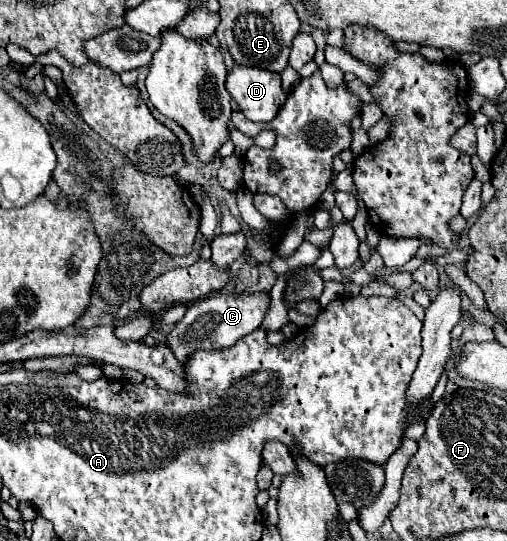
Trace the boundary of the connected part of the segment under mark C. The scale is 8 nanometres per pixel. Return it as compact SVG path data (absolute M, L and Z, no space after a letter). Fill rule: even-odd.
M255 292L255 294L213 294L203 300L197 300L189 304L185 316L177 326L167 334L167 342L171 344L171 350L177 360L183 362L187 354L195 350L217 350L231 346L239 338L251 334L257 330L265 318L265 312L269 310L269 294L267 292Z

